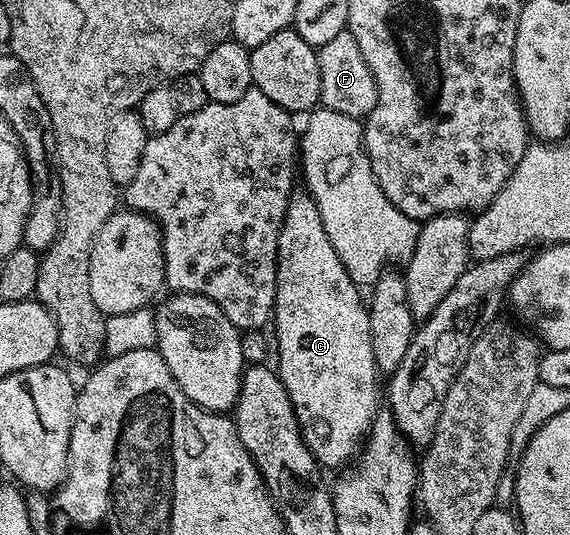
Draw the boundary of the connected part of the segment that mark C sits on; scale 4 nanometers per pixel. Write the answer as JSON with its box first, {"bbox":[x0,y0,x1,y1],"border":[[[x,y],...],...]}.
{"bbox":[273,191,381,471],"border":[[[306,191],[292,192],[291,198],[287,200],[285,219],[281,223],[281,231],[277,239],[277,279],[275,280],[275,312],[273,314],[275,337],[273,333],[273,345],[277,350],[277,357],[279,353],[277,372],[289,399],[293,403],[293,411],[297,415],[299,429],[303,432],[303,441],[309,447],[311,454],[315,456],[315,460],[327,471],[335,468],[338,470],[340,467],[346,466],[360,452],[367,433],[371,430],[373,419],[381,408],[381,385],[379,389],[381,374],[373,359],[373,339],[369,339],[368,306],[365,304],[365,297],[359,293],[362,293],[360,286],[355,285],[353,279],[349,279],[349,271],[345,271],[341,259],[337,259],[337,251],[333,251],[333,243],[329,243],[329,235],[325,235],[325,223],[321,223],[321,211],[317,211],[317,203]]]}

